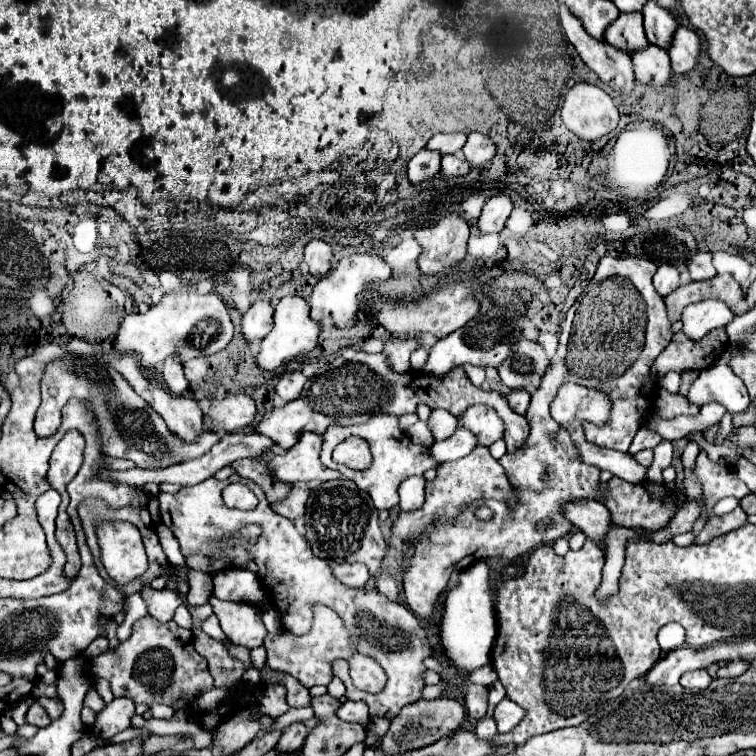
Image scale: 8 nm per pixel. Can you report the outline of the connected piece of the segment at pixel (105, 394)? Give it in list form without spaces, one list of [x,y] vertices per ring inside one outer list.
[[[64,358],[48,364],[42,376],[42,404],[34,420],[36,436],[40,438],[52,436],[58,430],[62,422],[60,410],[72,396],[82,398],[92,408],[94,418],[98,422],[102,452],[112,458],[128,458],[136,462],[136,466],[140,468],[156,470],[156,468],[168,468],[172,464],[180,464],[192,458],[200,458],[204,452],[212,448],[212,444],[220,440],[218,434],[214,432],[210,434],[208,430],[192,444],[180,440],[176,434],[172,434],[166,428],[164,420],[126,384],[126,380],[116,372],[116,368],[110,362],[100,364],[92,358]]]

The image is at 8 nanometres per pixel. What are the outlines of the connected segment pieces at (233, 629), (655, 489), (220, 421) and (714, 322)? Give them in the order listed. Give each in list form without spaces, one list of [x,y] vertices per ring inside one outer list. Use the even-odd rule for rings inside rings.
[[[210,596],[208,604],[214,608],[214,614],[218,616],[220,626],[230,642],[246,648],[262,646],[260,608],[256,604],[236,604],[228,600],[216,600],[216,596]]]
[[[612,478],[608,482],[608,496],[606,496],[606,508],[610,510],[612,514],[612,522],[618,524],[618,526],[624,526],[624,528],[634,528],[634,530],[648,530],[648,532],[654,532],[654,530],[660,530],[664,528],[670,518],[674,516],[676,512],[676,506],[672,502],[672,496],[670,492],[666,492],[666,488],[660,488],[660,486],[654,486],[650,482],[642,482],[642,484],[630,484],[626,480],[620,480],[620,478]]]
[[[226,394],[224,400],[210,400],[206,408],[206,424],[210,430],[224,430],[232,434],[254,422],[256,404],[246,394]]]
[[[712,299],[704,300],[690,304],[688,310],[684,310],[682,330],[688,338],[700,340],[710,330],[726,326],[732,318],[734,318],[734,314],[730,312],[730,308],[724,302]]]

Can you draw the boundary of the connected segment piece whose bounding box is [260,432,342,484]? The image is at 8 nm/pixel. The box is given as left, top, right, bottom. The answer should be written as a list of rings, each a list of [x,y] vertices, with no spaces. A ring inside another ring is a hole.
[[[304,432],[300,440],[284,454],[276,456],[272,452],[262,454],[260,458],[268,464],[270,474],[284,482],[310,482],[310,480],[338,480],[342,474],[338,470],[328,470],[320,462],[320,444],[322,436],[314,432]]]

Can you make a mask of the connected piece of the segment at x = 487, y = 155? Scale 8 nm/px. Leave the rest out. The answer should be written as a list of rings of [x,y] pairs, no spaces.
[[[472,132],[472,134],[468,134],[468,140],[466,140],[462,152],[464,152],[466,162],[476,168],[476,166],[486,164],[490,158],[494,158],[496,146],[494,146],[494,142],[488,136]]]

